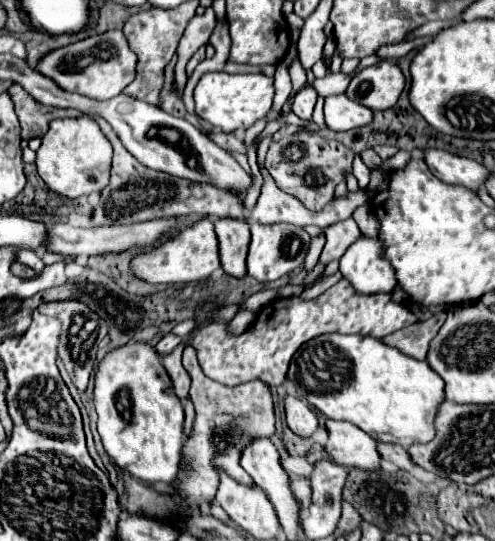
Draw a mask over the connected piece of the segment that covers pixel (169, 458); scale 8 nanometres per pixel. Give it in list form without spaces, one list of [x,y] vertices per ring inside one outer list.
[[[128,342],[112,348],[98,364],[94,376],[94,404],[98,412],[98,432],[110,458],[132,476],[152,484],[156,480],[172,484],[180,472],[184,444],[184,408],[174,392],[172,380],[162,366],[162,356],[148,342]]]

